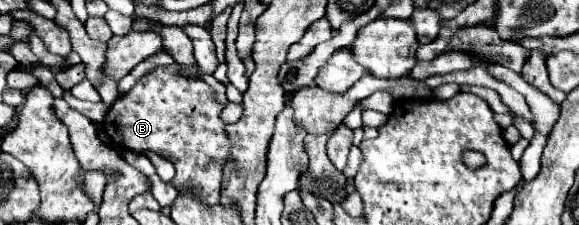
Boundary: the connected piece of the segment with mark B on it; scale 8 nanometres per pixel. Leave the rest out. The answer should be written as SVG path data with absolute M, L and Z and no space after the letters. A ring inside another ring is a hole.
M176 64L156 68L124 96L110 106L104 132L114 144L126 146L128 150L144 154L152 150L170 158L176 168L172 180L174 188L194 188L200 192L202 202L218 204L220 184L226 160L230 160L230 138L224 132L224 120L220 112L224 104L216 100L216 92L202 80L188 80L180 74ZM170 154L170 156L168 156Z

